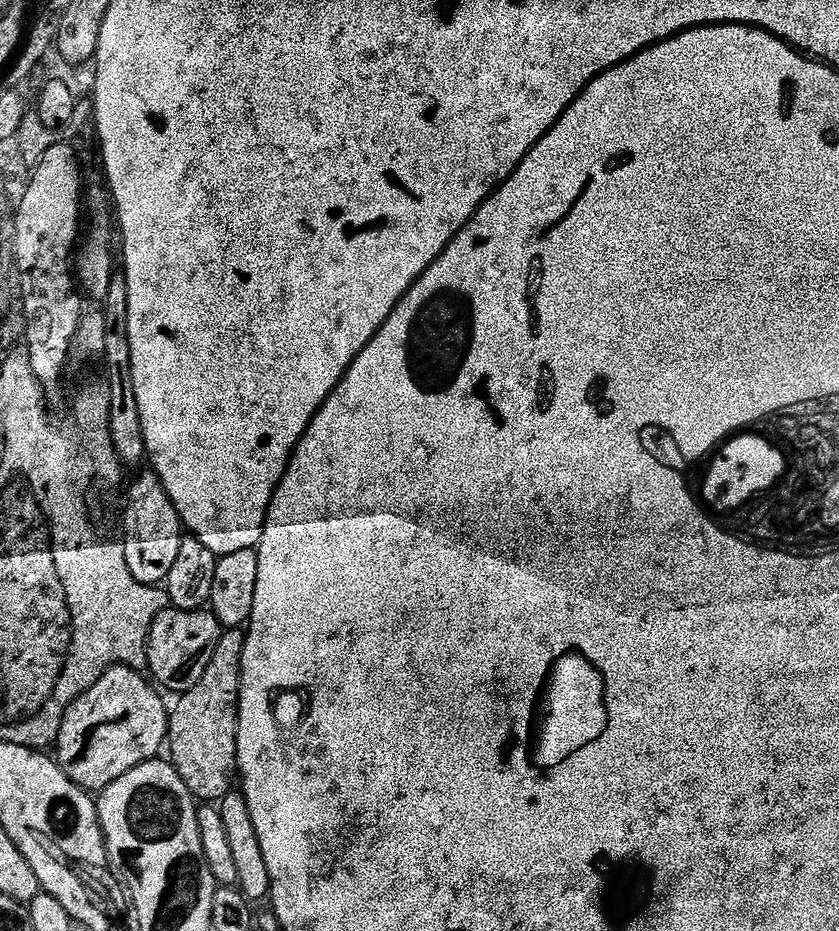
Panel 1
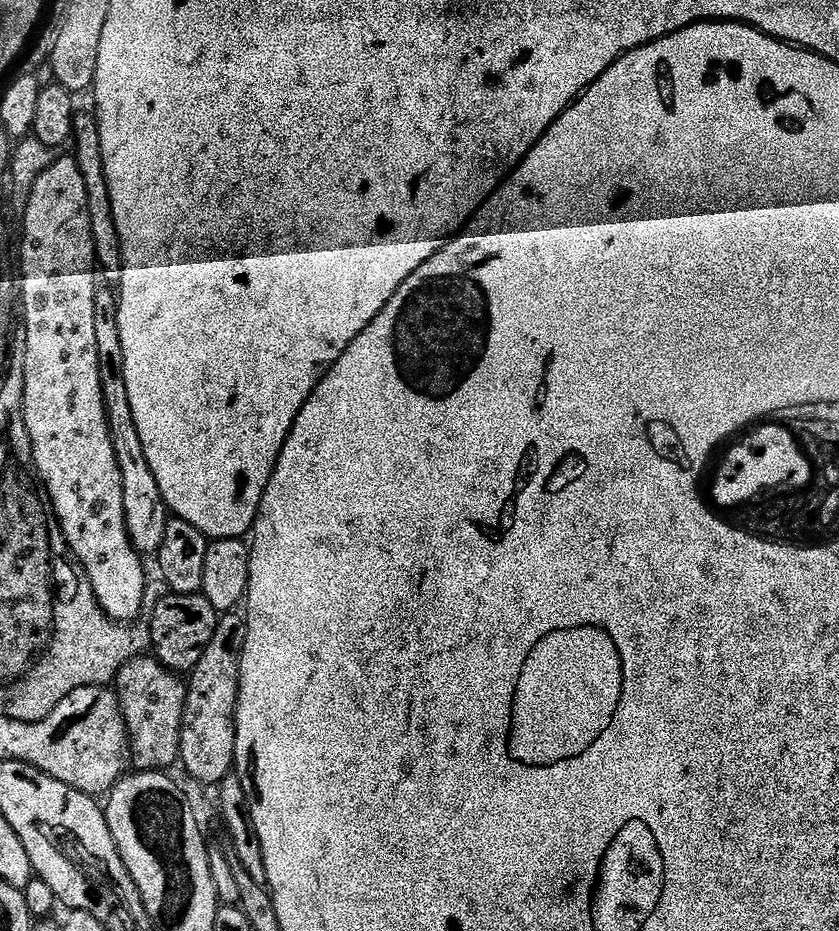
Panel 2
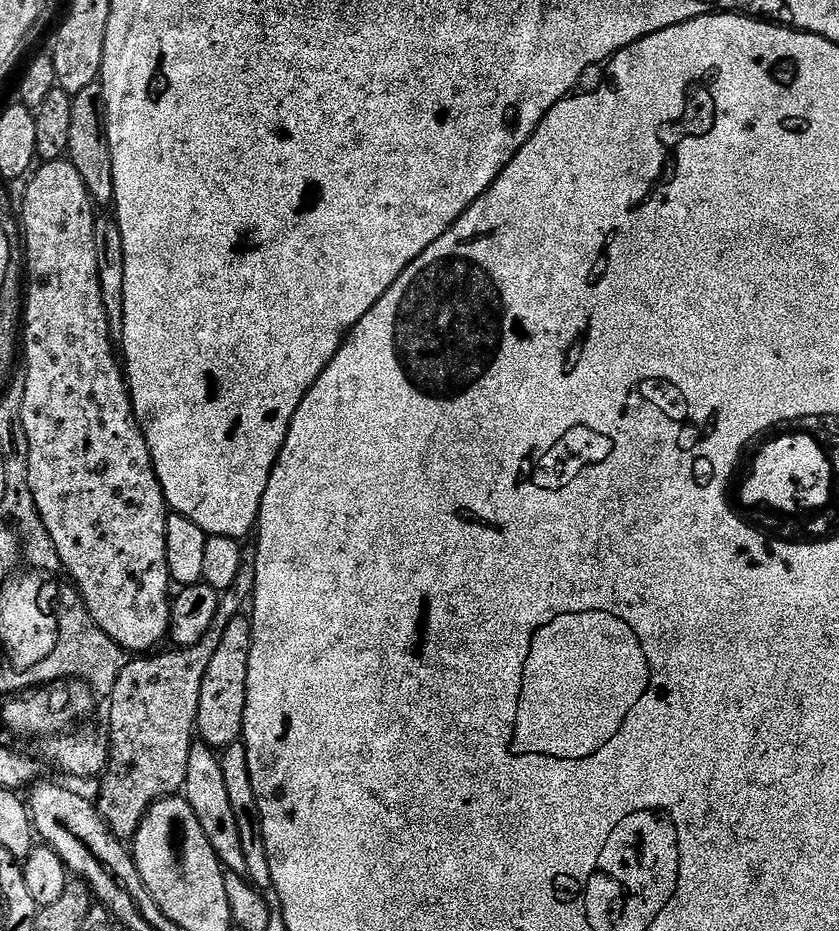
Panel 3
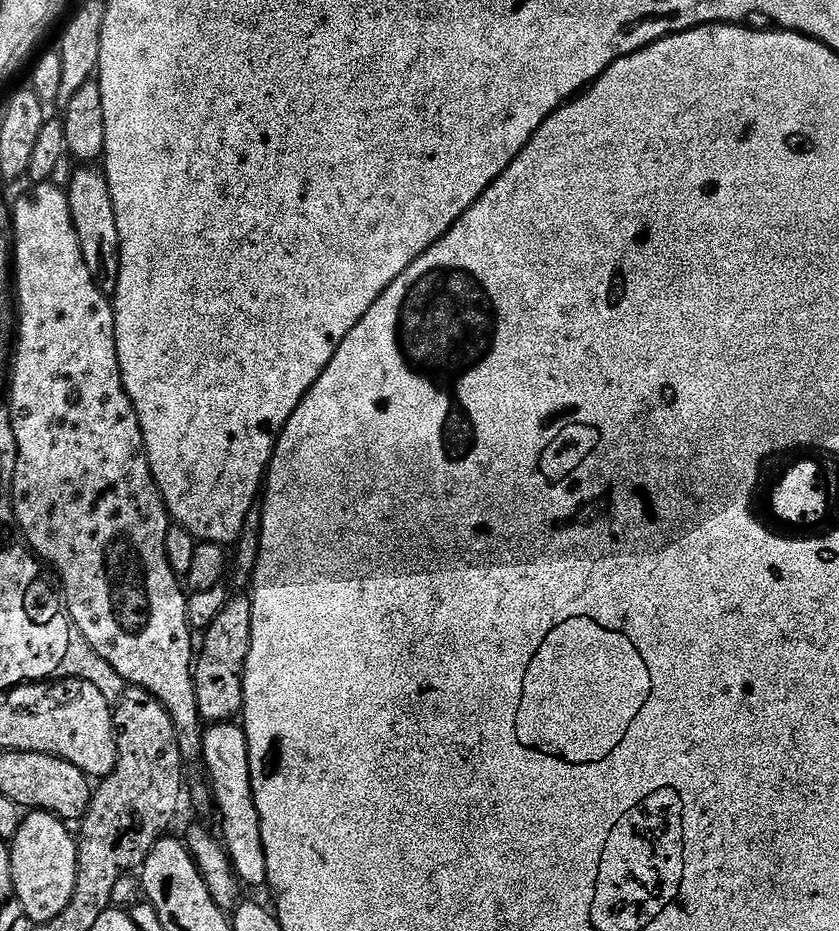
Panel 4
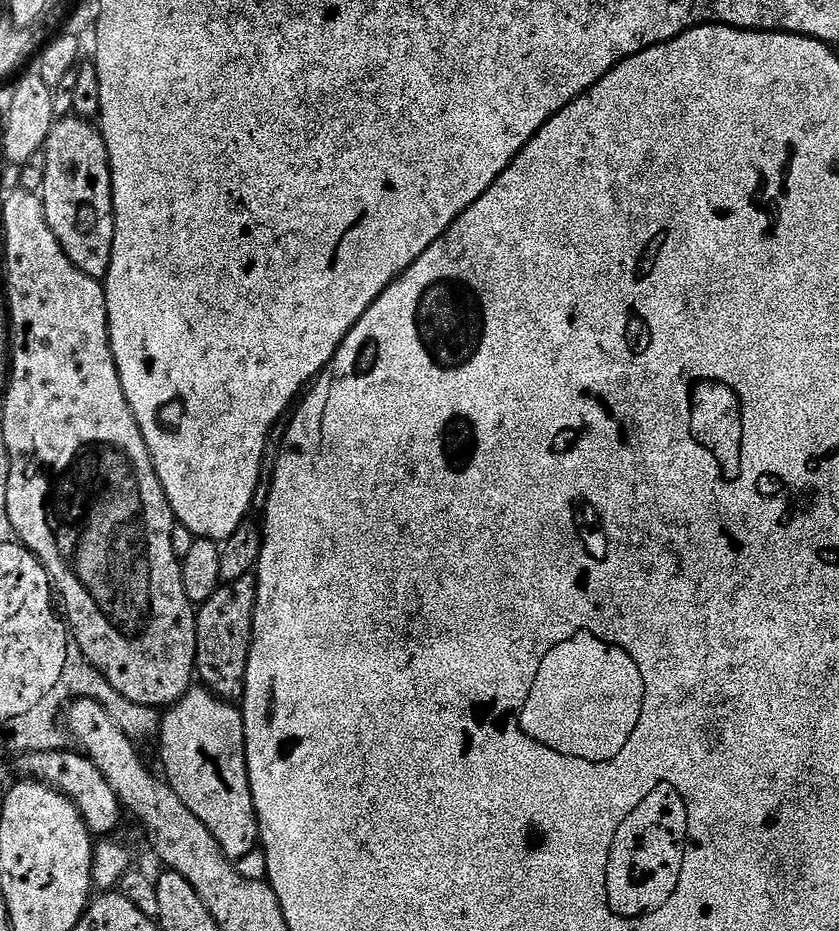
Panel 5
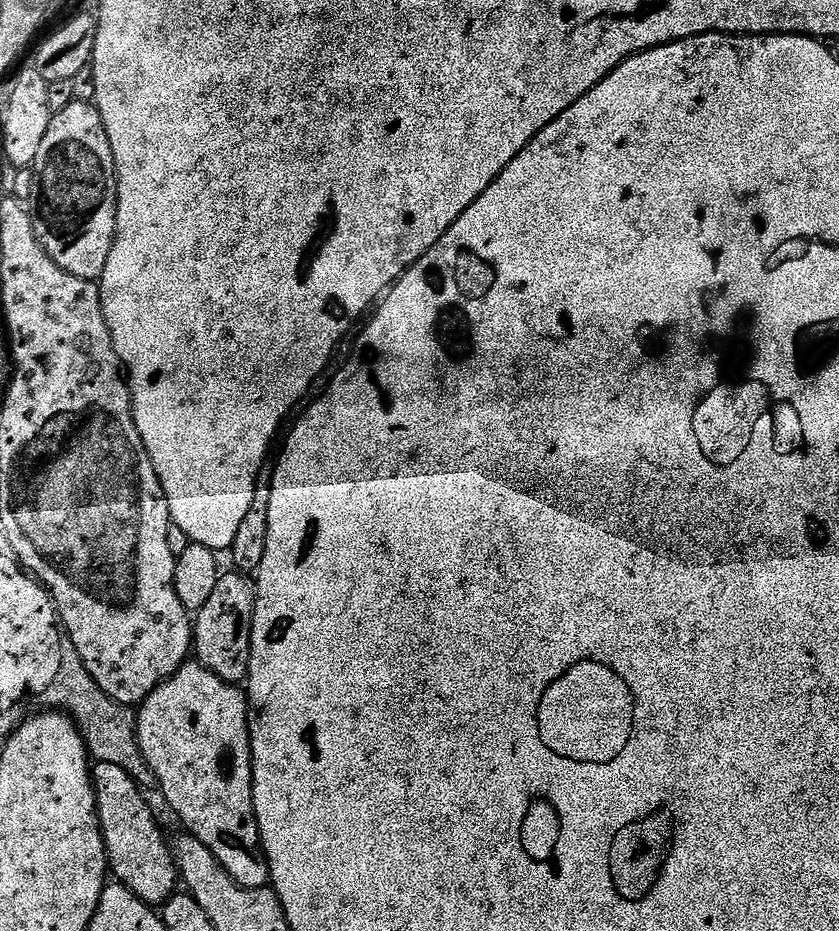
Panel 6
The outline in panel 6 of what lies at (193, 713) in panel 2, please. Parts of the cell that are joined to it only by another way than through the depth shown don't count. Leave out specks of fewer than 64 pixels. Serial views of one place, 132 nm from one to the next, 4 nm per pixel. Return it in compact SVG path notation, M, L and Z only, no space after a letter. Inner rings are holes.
M237 570L225 571L218 586L202 610L194 613L194 656L218 678L240 686L248 679L252 623L256 605L256 581L251 575Z

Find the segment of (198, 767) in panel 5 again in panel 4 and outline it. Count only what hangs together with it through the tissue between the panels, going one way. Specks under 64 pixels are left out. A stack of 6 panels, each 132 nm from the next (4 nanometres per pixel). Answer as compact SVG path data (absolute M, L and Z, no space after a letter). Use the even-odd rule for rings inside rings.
M216 722L205 731L202 745L202 768L205 768L206 779L212 789L212 799L215 811L220 811L220 828L224 831L222 843L228 850L228 857L232 860L232 868L241 885L252 888L264 888L268 883L266 874L266 850L262 846L262 830L258 818L258 806L252 797L252 779L250 778L250 750L248 739L243 727L236 722Z

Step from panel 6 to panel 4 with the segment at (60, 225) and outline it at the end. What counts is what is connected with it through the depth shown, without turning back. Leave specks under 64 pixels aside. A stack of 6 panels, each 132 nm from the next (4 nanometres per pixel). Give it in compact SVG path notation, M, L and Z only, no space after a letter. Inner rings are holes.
M80 166L80 169L72 176L72 181L66 184L68 201L70 202L70 214L74 218L74 230L78 230L78 242L82 246L82 254L86 258L86 266L90 266L90 274L105 294L115 293L118 286L118 274L120 273L120 235L118 234L118 222L114 214L114 202L110 198L110 186L103 171L96 166Z

